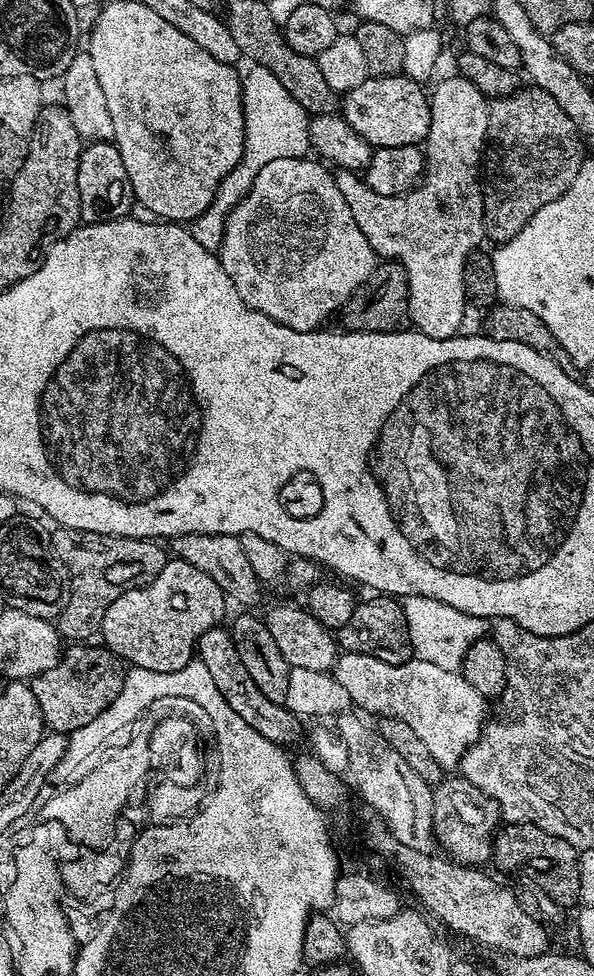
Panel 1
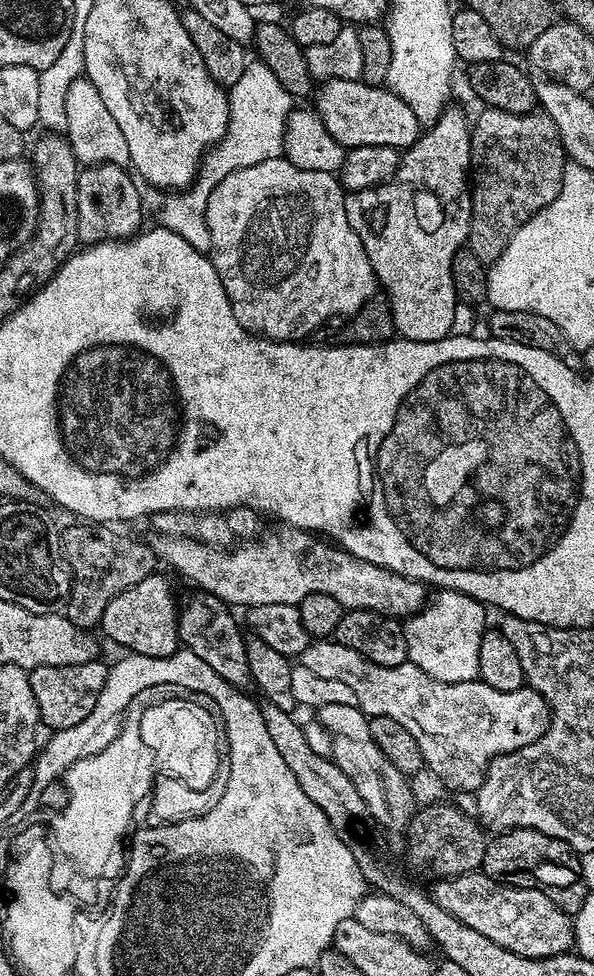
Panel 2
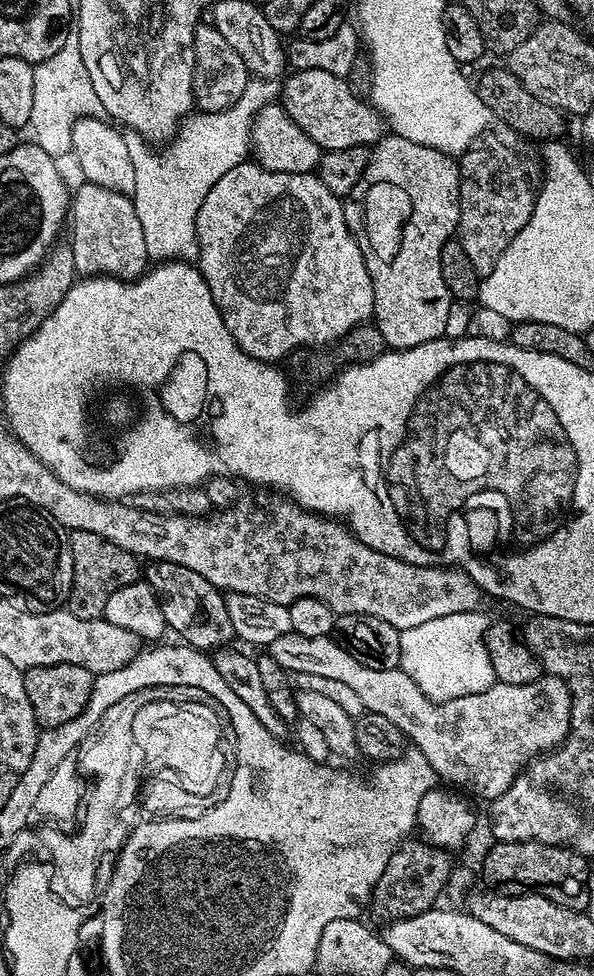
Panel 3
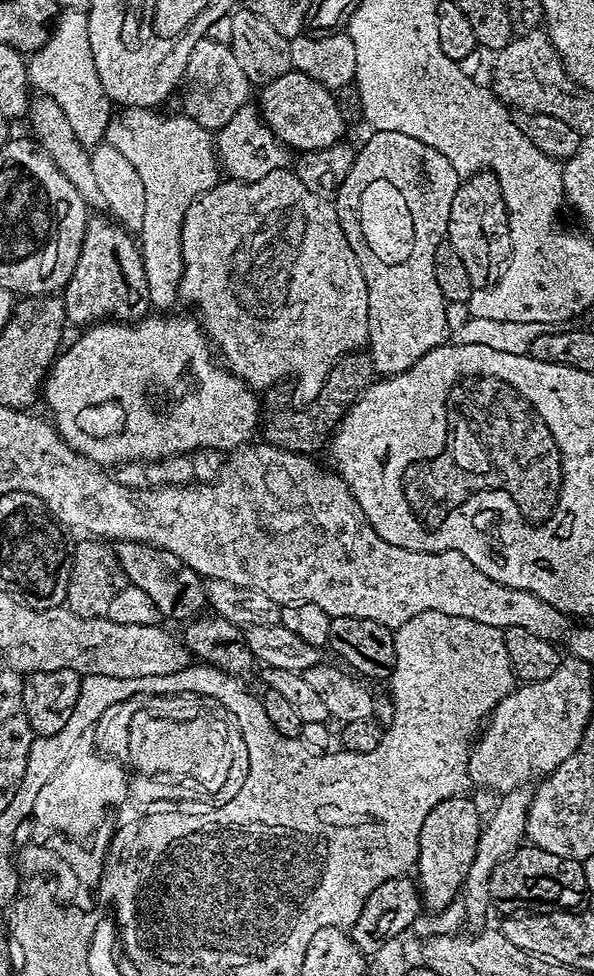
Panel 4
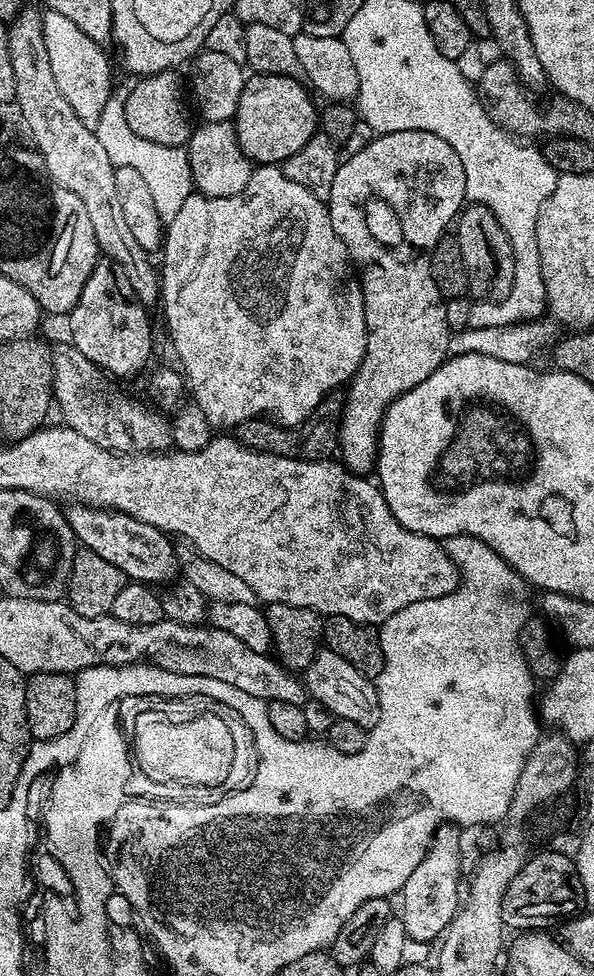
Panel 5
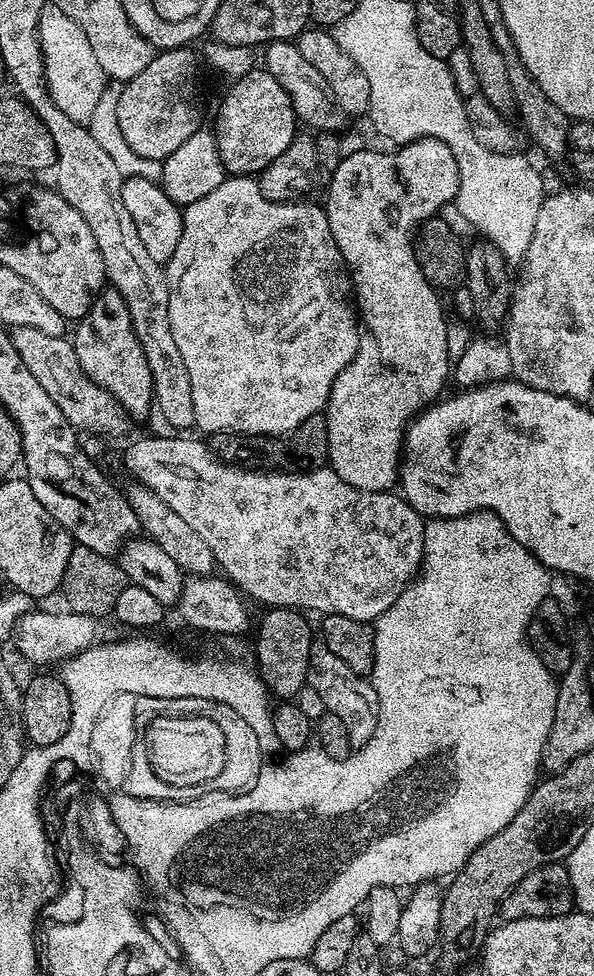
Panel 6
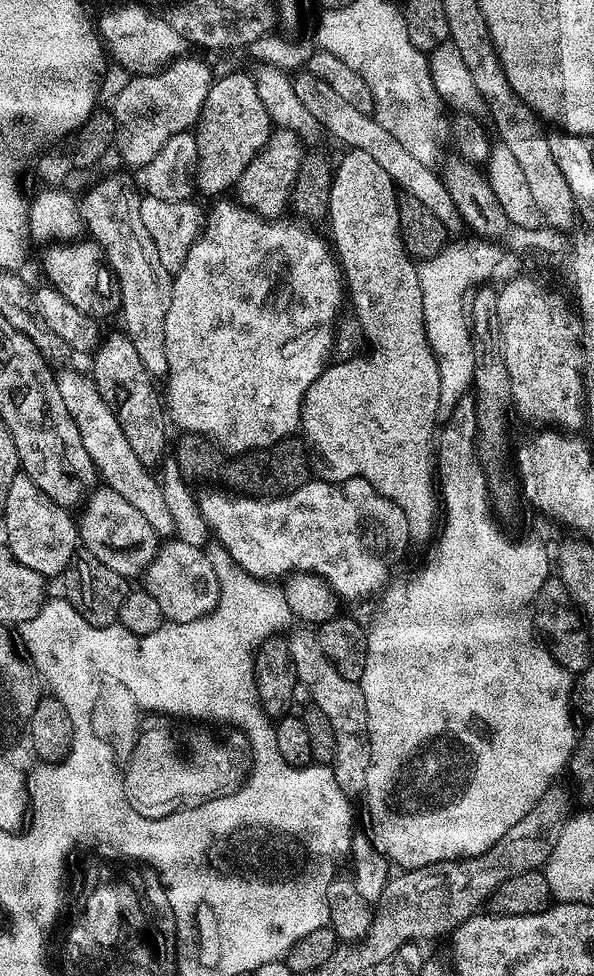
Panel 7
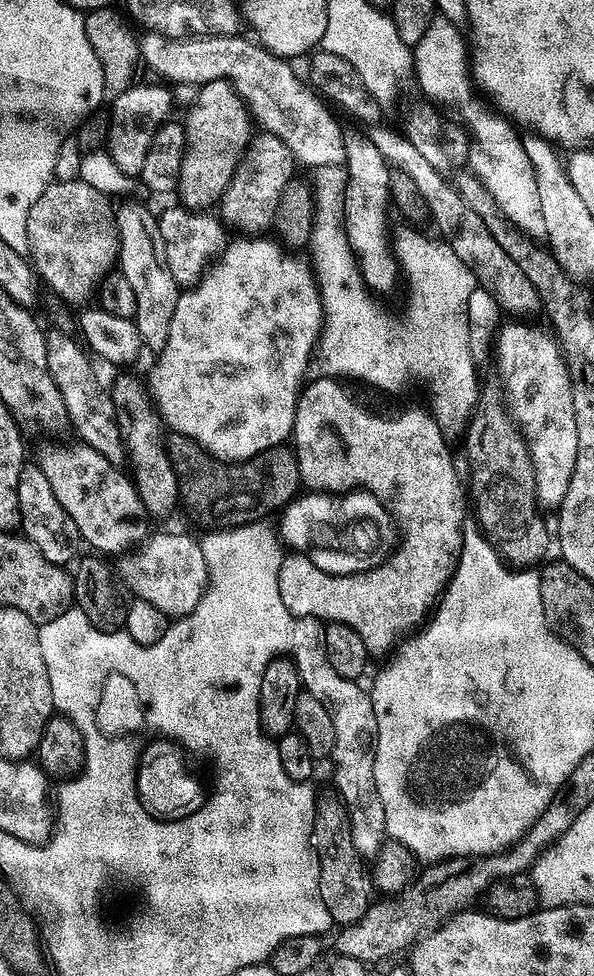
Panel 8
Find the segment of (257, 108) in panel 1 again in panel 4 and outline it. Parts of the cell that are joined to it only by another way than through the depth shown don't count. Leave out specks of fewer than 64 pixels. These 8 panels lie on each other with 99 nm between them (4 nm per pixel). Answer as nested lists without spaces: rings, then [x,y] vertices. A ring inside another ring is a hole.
[[[168,114],[168,184],[164,188],[148,188],[148,203],[145,204],[142,228],[138,231],[140,253],[146,270],[146,286],[150,290],[149,305],[156,310],[168,310],[172,303],[177,303],[178,289],[184,263],[182,262],[182,218],[186,210],[204,192],[208,192],[221,179],[222,172],[218,167],[214,136],[209,129],[198,126],[189,116]]]

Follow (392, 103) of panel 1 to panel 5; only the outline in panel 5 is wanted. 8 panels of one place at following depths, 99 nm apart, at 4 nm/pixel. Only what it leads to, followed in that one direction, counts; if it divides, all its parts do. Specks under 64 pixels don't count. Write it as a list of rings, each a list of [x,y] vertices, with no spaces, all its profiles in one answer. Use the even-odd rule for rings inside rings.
[[[252,74],[245,79],[242,98],[238,98],[238,110],[234,117],[234,127],[236,136],[240,139],[240,146],[253,165],[283,165],[284,160],[290,158],[290,154],[298,154],[298,150],[302,150],[302,146],[306,146],[306,142],[310,142],[310,138],[317,135],[318,107],[316,108],[315,102],[317,103],[310,95],[309,89],[294,76]]]

